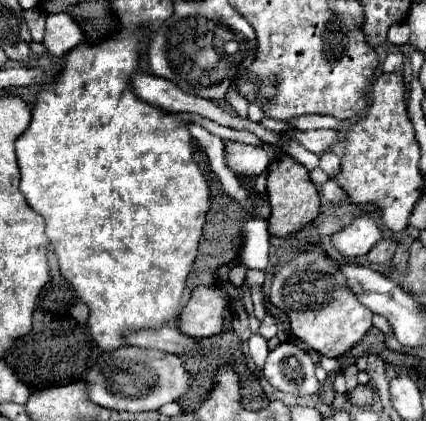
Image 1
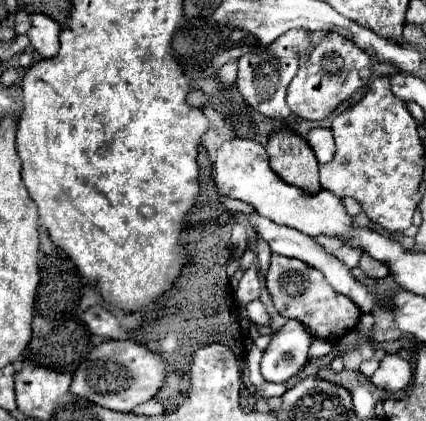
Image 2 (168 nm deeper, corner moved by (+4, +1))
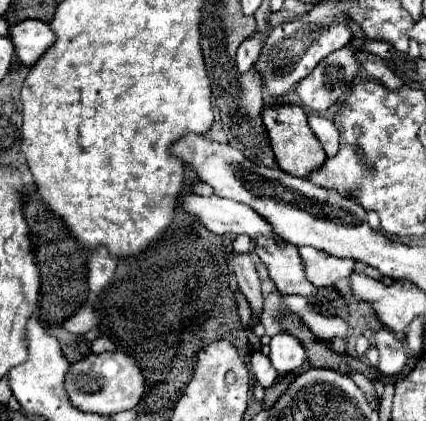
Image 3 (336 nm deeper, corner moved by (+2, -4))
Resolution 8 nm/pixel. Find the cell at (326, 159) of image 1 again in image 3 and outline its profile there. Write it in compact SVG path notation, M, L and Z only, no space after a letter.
M310 115L308 123L310 123L312 133L322 143L326 157L334 157L338 153L338 129L336 129L336 125L330 119L320 117L320 115Z

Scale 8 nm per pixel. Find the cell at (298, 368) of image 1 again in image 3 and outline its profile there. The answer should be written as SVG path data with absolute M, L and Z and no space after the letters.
M278 333L270 341L270 363L278 375L292 373L300 369L306 361L306 349L302 343L290 333Z

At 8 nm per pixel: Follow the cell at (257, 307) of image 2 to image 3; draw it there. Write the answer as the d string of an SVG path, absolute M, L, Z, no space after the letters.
M248 253L234 257L234 275L238 281L240 293L246 297L246 301L252 309L252 315L260 317L260 313L264 309L264 297L260 291L260 279L258 279L256 267L254 267Z

